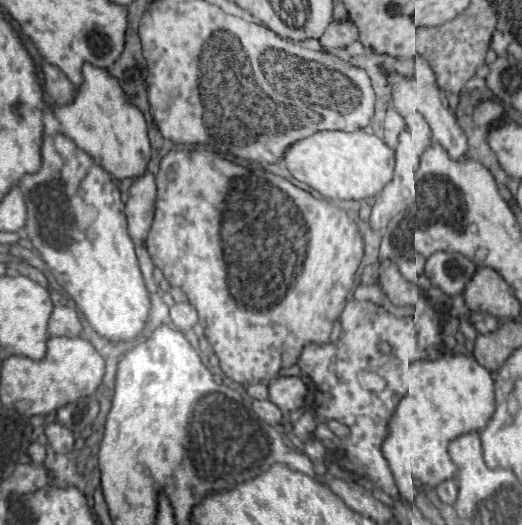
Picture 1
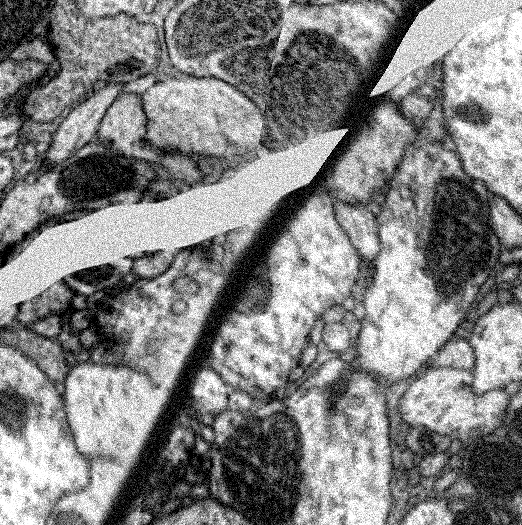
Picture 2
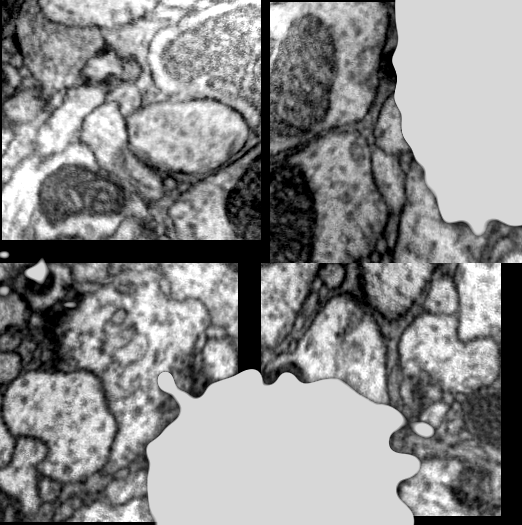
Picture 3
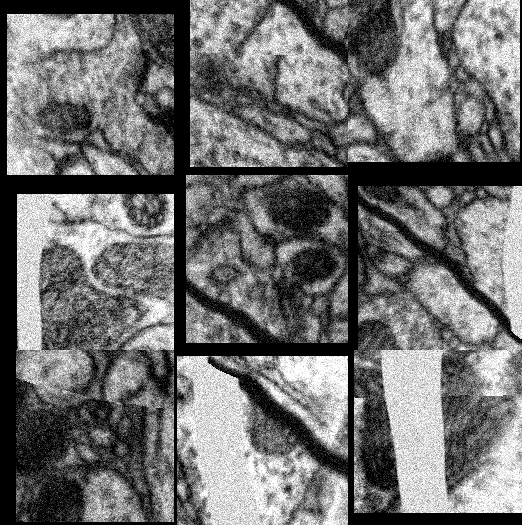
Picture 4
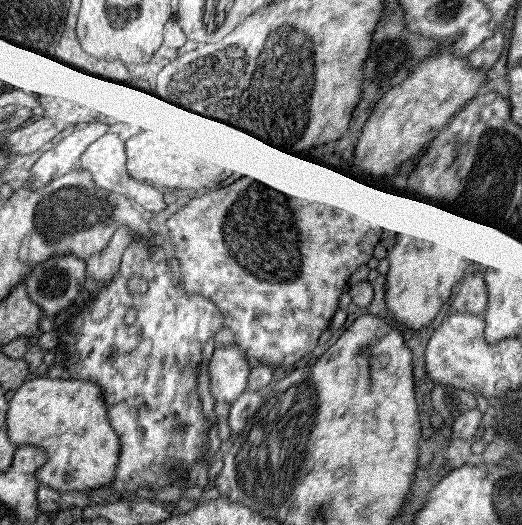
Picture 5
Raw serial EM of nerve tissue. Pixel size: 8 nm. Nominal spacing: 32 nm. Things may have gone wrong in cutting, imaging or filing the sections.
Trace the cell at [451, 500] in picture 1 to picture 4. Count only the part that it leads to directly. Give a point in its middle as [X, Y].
[340, 134]

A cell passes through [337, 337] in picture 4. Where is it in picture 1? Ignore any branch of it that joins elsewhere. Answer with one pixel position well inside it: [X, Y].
[483, 322]

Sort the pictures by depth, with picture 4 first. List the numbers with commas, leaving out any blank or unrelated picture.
4, 2, 5, 3, 1

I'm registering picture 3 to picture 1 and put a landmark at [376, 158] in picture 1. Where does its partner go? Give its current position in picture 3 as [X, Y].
[153, 128]

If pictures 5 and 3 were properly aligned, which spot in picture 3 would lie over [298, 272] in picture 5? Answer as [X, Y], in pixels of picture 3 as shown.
[306, 262]

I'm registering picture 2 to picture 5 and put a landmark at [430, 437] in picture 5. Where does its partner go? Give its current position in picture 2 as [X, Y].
[400, 472]

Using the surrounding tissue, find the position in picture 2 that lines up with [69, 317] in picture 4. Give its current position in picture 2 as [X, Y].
[291, 113]

